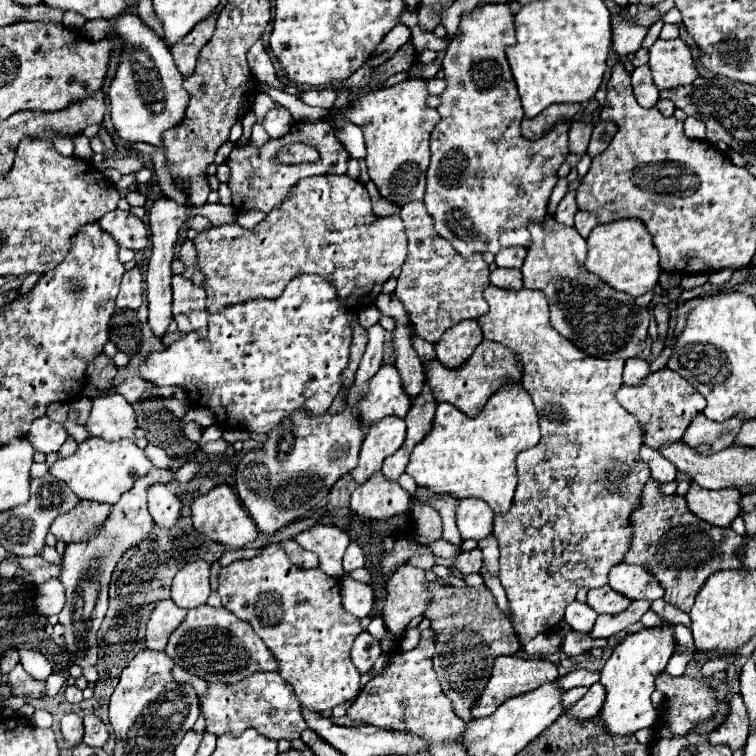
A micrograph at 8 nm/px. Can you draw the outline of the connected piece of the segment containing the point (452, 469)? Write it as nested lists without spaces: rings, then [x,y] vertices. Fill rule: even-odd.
[[[506,382],[488,398],[476,418],[466,416],[448,402],[438,402],[432,428],[414,448],[406,474],[410,474],[418,486],[446,492],[460,500],[474,496],[488,502],[494,512],[506,512],[518,482],[514,458],[518,452],[536,446],[538,440],[538,414],[530,394],[522,384]]]

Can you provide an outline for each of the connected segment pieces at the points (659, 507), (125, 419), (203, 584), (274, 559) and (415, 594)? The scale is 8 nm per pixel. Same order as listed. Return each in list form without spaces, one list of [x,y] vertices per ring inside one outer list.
[[[654,478],[644,484],[640,496],[642,502],[630,516],[632,542],[622,562],[648,568],[664,588],[664,600],[682,612],[690,612],[700,586],[710,574],[740,566],[738,550],[742,548],[744,538],[732,528],[720,528],[700,520],[686,508],[684,496],[664,496],[660,492],[660,482],[654,482]]]
[[[102,396],[94,398],[92,412],[84,426],[90,436],[98,436],[102,440],[132,438],[136,428],[136,414],[124,396]]]
[[[196,560],[186,564],[172,582],[172,602],[180,608],[196,608],[206,604],[210,596],[210,564]]]
[[[270,544],[252,560],[236,560],[230,566],[222,568],[218,580],[222,606],[234,612],[240,620],[248,622],[264,640],[264,644],[276,658],[280,676],[292,684],[302,708],[324,712],[356,698],[360,690],[360,672],[350,660],[350,648],[362,628],[360,620],[342,608],[340,582],[336,578],[328,578],[328,574],[324,574],[322,570],[302,570],[294,566],[278,544]]]
[[[400,566],[386,586],[382,620],[394,634],[404,632],[408,622],[426,610],[426,574],[414,566]]]

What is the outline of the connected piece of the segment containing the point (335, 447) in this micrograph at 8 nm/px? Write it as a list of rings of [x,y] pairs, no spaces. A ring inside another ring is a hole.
[[[346,398],[342,410],[336,414],[324,412],[318,416],[296,410],[292,418],[280,422],[280,426],[268,434],[262,450],[244,454],[234,474],[236,492],[258,530],[262,534],[274,534],[320,504],[332,484],[356,466],[362,440],[362,428]]]

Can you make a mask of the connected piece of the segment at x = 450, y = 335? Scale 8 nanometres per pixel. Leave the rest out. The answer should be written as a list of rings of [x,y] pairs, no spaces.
[[[476,320],[458,322],[456,326],[448,328],[442,334],[440,342],[434,344],[436,358],[448,368],[456,368],[472,354],[472,350],[480,340],[482,340],[482,332]]]

